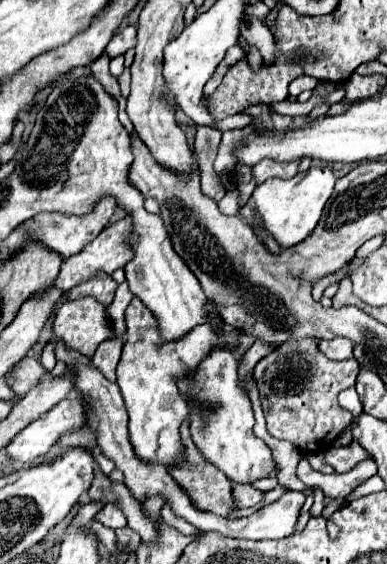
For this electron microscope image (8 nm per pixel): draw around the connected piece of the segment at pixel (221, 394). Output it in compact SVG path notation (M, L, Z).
M215 348L201 362L195 376L183 382L181 392L197 400L207 400L213 406L219 404L219 408L215 408L215 414L209 414L207 420L191 414L191 436L207 462L211 462L217 470L223 470L223 474L235 484L253 484L261 478L277 474L279 466L273 458L271 448L253 434L255 418L251 400L237 386L237 358L229 348Z

